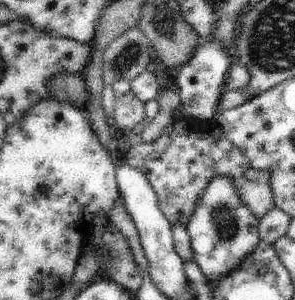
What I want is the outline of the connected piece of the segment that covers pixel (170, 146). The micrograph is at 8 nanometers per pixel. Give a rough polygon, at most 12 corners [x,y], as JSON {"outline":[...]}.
{"outline":[[184,117],[123,160],[170,224],[187,226],[216,177],[258,220],[275,207],[214,120]]}

